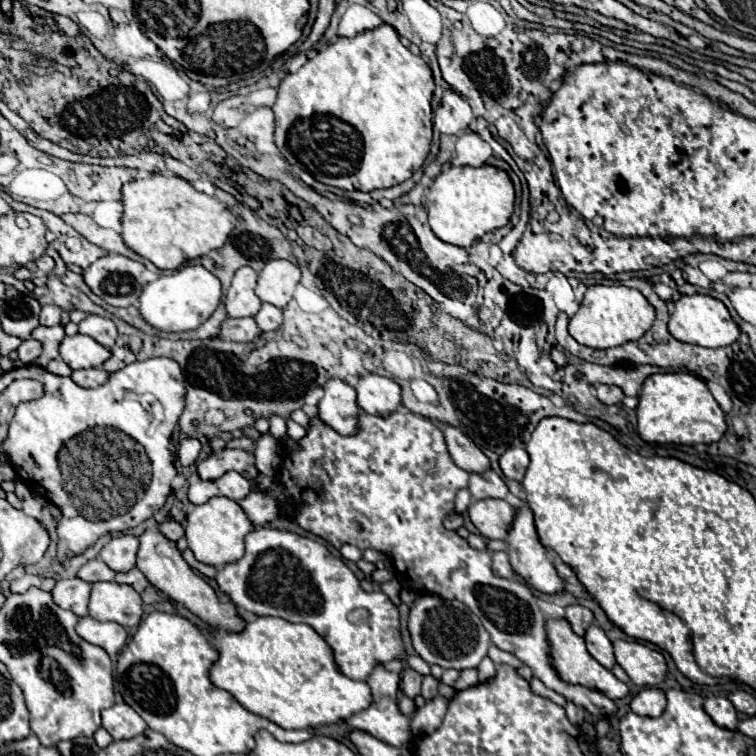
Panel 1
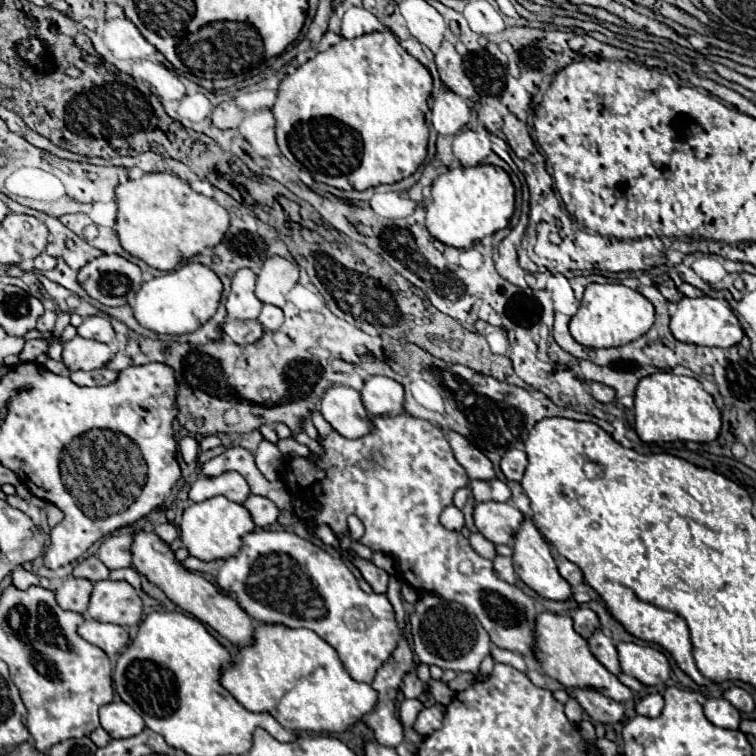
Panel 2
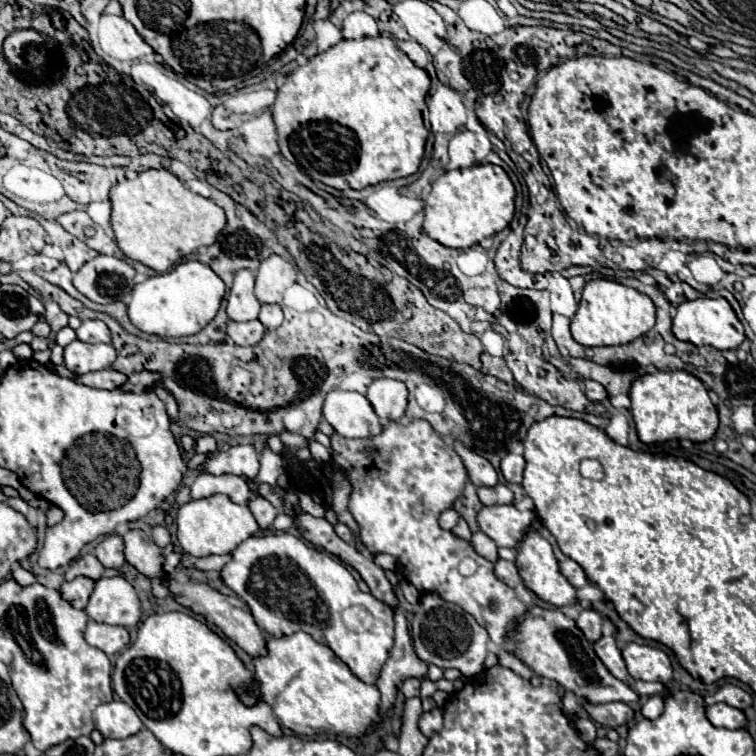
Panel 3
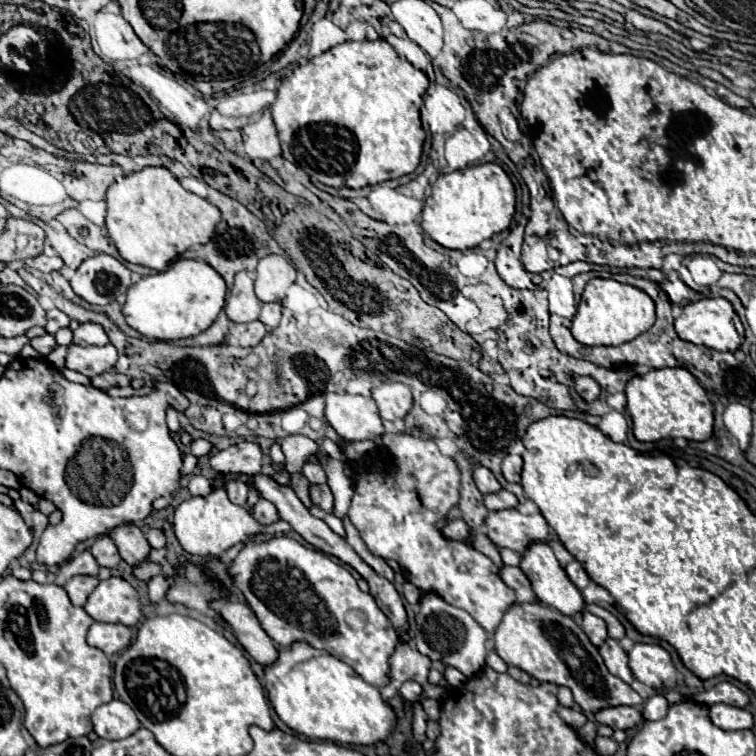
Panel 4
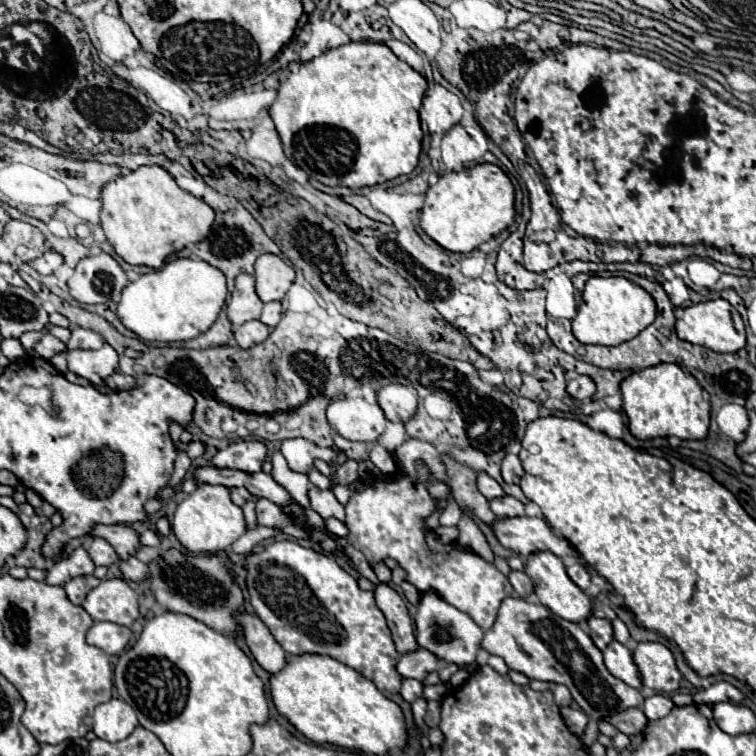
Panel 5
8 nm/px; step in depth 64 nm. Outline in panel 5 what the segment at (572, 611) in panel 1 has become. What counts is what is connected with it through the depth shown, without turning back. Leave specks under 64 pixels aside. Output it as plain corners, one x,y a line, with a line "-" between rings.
590,616
590,618
588,618
588,626
590,626
590,638
594,640
594,644
596,644
600,650
604,650
606,644
614,638
614,636
612,636
612,624
610,624
610,620

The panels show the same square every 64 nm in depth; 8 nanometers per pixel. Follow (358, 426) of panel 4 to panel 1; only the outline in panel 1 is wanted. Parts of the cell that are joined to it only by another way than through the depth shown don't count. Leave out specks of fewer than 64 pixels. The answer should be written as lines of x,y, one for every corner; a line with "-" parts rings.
330,378
322,386
324,396
318,404
318,416
340,434
354,434
358,430
360,408
356,404
356,390
340,378

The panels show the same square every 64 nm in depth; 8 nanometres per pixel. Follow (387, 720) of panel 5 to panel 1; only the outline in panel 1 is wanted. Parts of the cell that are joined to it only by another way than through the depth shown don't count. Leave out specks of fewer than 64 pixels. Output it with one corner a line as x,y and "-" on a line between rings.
258,616
258,620
246,620
240,632
228,632
210,626
208,640
218,652
218,660
214,660
210,668
212,684
230,692
250,712
272,720
282,728
310,728
336,724
348,718
350,714
368,708
372,702
368,684
342,676
334,664
332,650
314,628
308,628
308,624
292,624
282,618

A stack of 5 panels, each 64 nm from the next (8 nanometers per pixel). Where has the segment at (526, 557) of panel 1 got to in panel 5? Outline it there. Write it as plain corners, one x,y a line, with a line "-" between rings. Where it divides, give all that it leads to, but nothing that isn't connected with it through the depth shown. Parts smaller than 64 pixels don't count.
544,550
544,552
534,552
526,564
524,564
524,572
532,578
534,582
534,592
540,598
540,602
550,608
554,614
570,620
570,622
580,622
586,620
592,614
592,602
590,598
568,578
566,568
562,564
562,560
558,556
554,556
552,552

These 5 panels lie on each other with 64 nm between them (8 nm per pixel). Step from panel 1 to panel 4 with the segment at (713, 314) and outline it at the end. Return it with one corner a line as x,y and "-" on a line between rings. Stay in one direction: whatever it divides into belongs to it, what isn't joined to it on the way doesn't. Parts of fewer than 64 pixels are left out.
702,298
698,302
686,304
682,308
682,316
674,320
674,328
682,340
692,344
702,344
714,350
722,350
722,352
724,350
736,352
744,342
742,322
726,298

